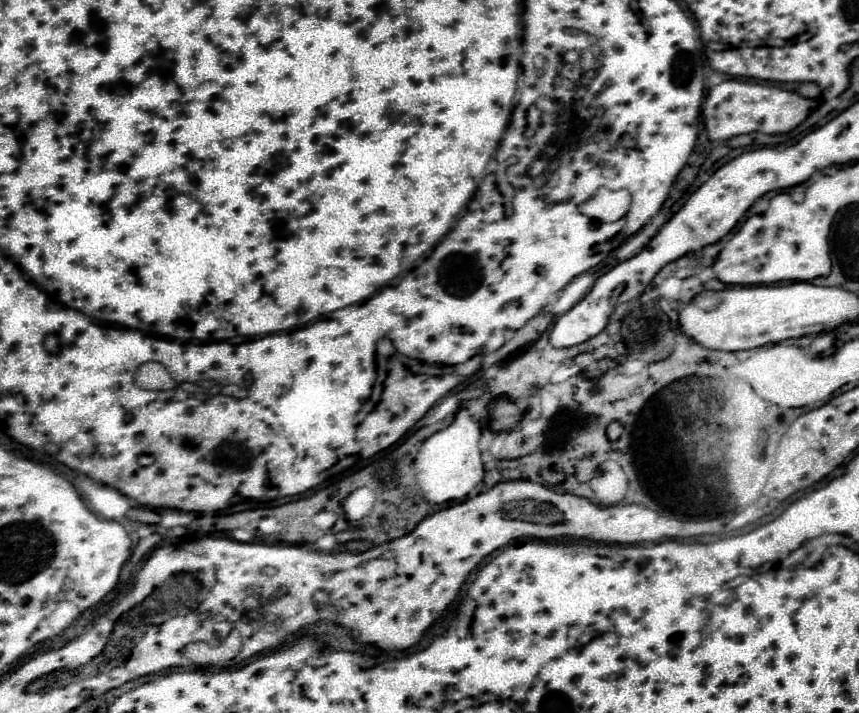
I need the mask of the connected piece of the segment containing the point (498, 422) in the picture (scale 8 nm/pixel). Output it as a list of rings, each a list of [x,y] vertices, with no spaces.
[[[507,398],[497,400],[495,404],[491,404],[491,428],[495,432],[505,432],[509,428],[513,428],[523,416],[523,410],[509,402]]]

